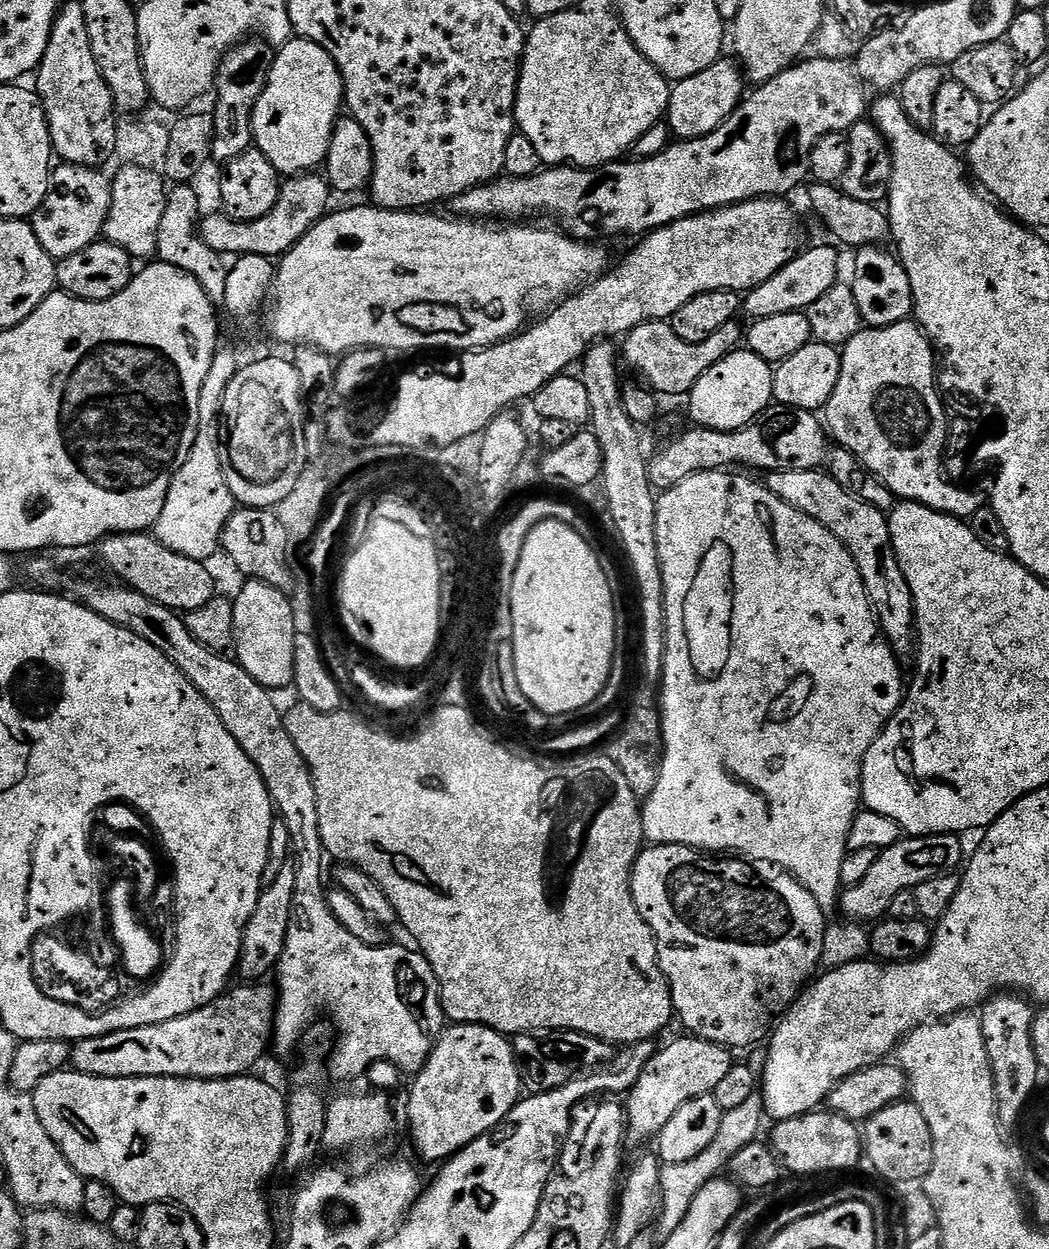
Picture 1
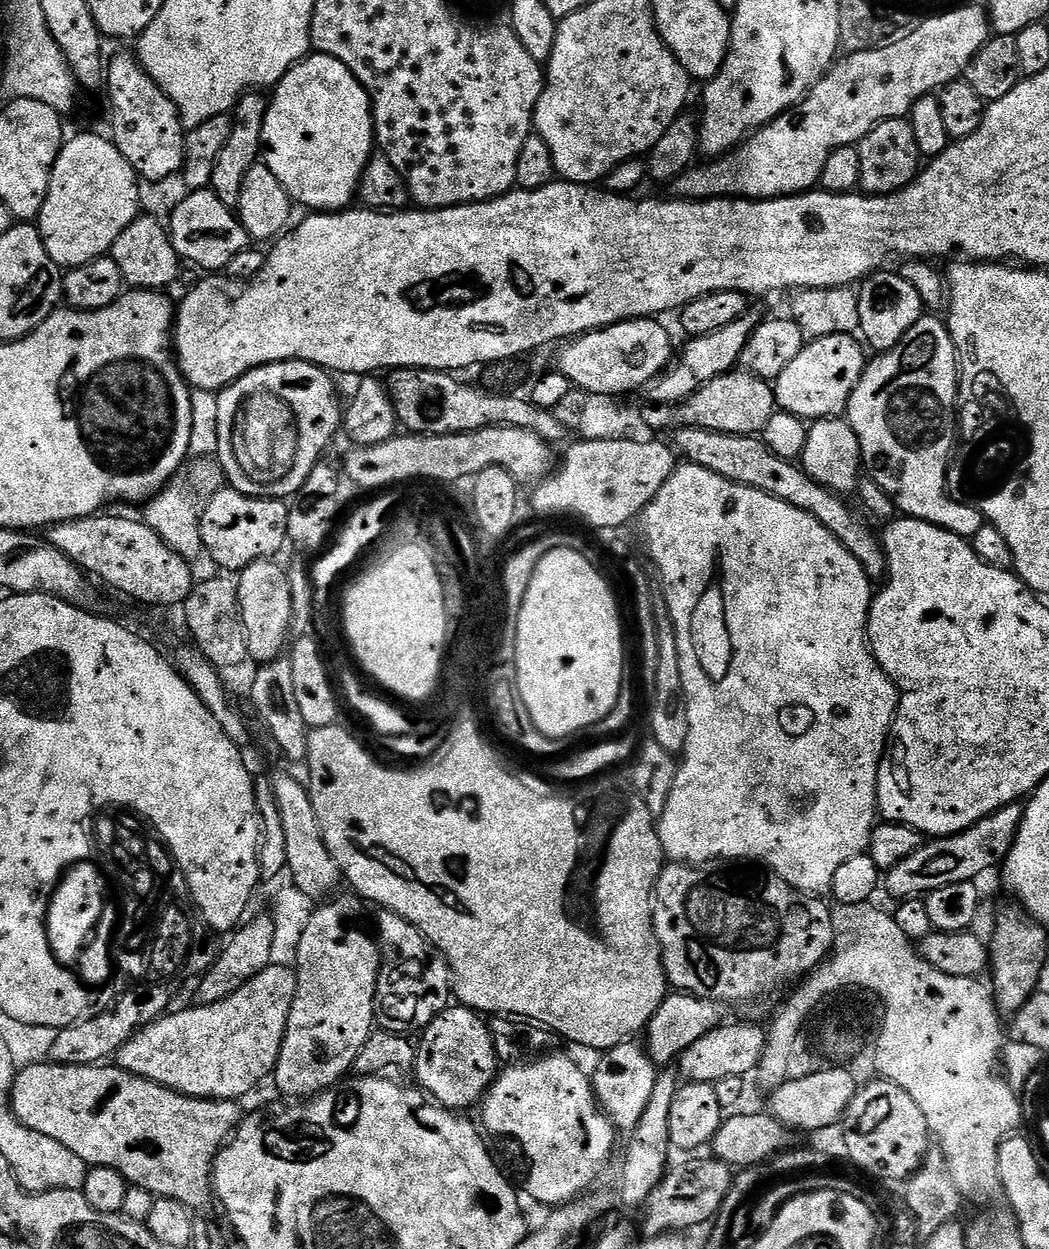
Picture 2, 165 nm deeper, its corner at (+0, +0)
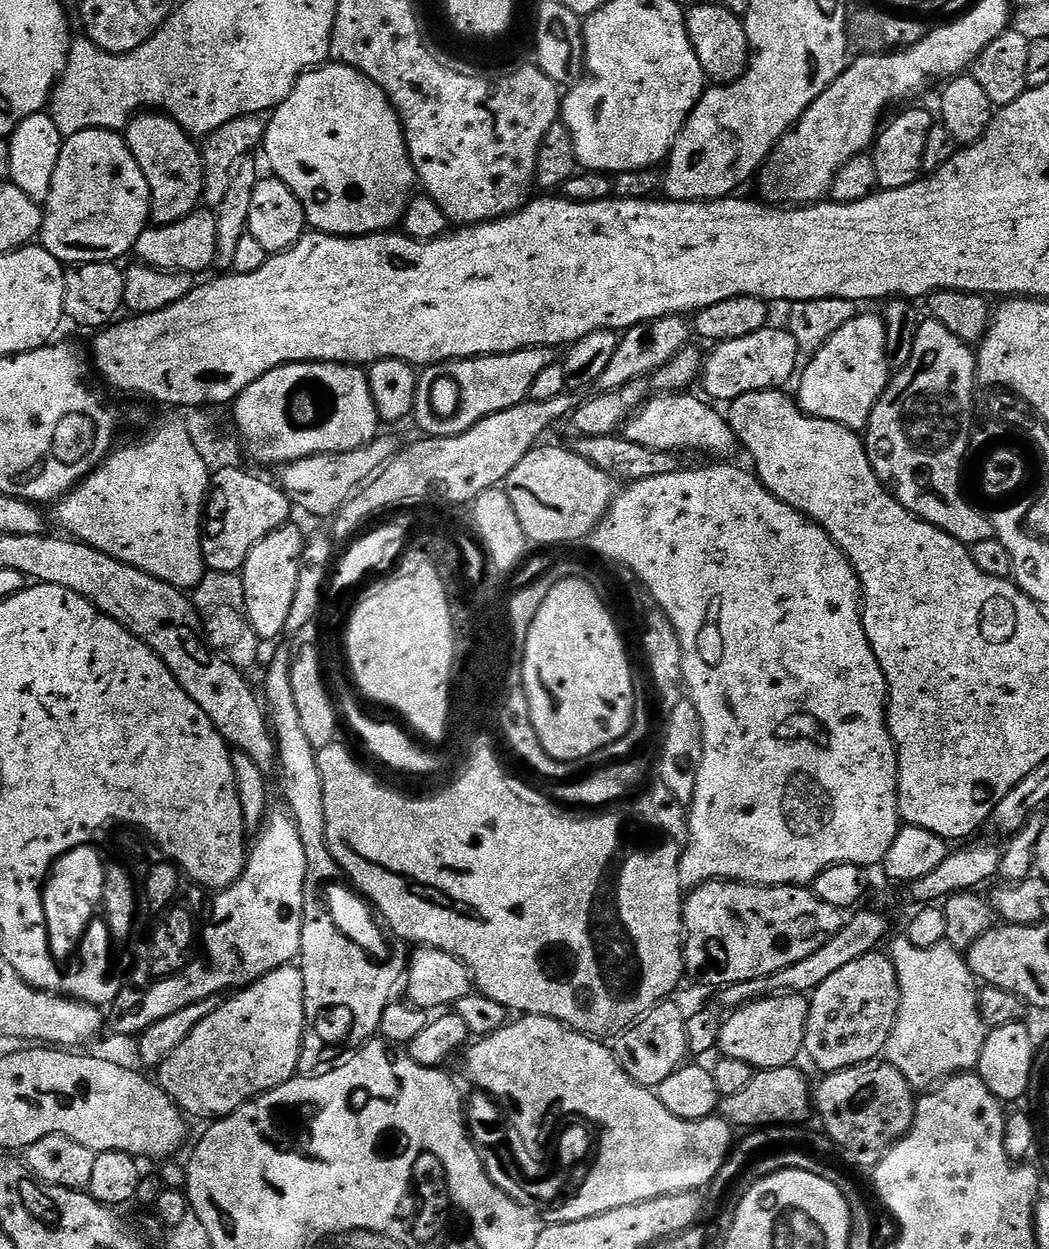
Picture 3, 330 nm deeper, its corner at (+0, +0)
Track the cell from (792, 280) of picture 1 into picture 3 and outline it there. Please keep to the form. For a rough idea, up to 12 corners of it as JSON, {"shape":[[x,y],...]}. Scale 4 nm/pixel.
{"shape":[[678,350],[650,383],[635,380],[581,399],[579,436],[610,436],[653,393],[682,392],[700,379],[702,352]]}

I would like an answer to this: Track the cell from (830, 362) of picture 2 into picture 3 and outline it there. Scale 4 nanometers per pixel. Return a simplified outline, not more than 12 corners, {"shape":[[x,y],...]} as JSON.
{"shape":[[856,315],[799,373],[800,411],[863,433],[890,379]]}

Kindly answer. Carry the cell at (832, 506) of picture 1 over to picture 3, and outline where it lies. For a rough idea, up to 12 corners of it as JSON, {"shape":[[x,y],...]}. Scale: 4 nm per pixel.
{"shape":[[691,391],[645,400],[622,436],[651,450],[738,448],[725,413]]}

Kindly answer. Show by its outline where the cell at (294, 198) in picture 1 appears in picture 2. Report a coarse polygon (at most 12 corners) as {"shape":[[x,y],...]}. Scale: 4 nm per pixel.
{"shape":[[192,190],[170,215],[181,261],[216,274],[250,246],[237,213]]}

